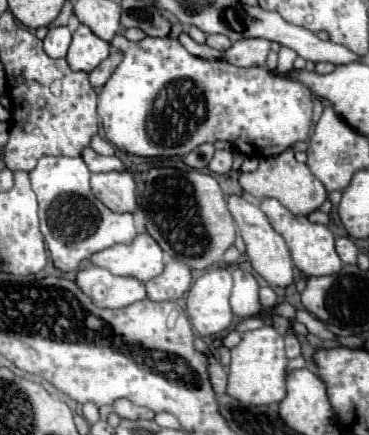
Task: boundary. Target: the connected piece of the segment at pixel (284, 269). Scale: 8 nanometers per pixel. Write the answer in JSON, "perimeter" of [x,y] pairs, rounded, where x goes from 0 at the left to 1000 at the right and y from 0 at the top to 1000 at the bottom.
{"perimeter":[[[621,451],[615,478],[621,478],[621,487],[631,492],[631,501],[648,520],[648,538],[664,552],[669,589],[675,589],[675,602],[691,616],[691,625],[702,634],[713,634],[734,657],[756,657],[756,662],[789,657],[799,648],[799,634],[794,634],[794,598],[789,598],[789,584],[783,584],[783,570],[772,561],[772,552],[740,529],[740,520],[729,515],[729,506],[707,487],[707,478],[696,469],[680,469],[659,451]]]}

